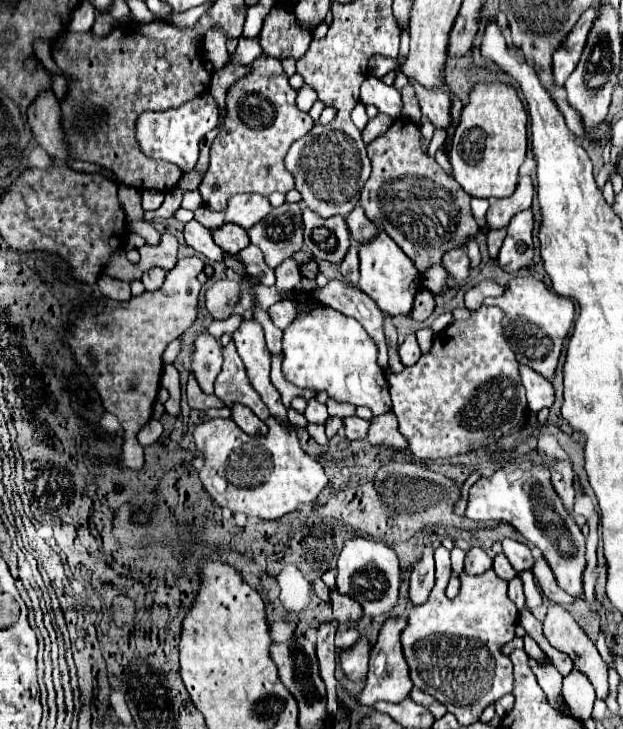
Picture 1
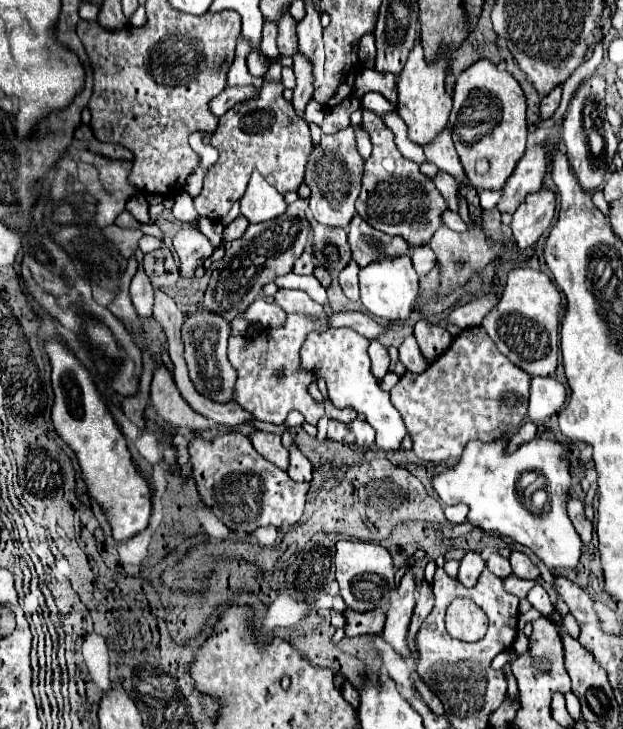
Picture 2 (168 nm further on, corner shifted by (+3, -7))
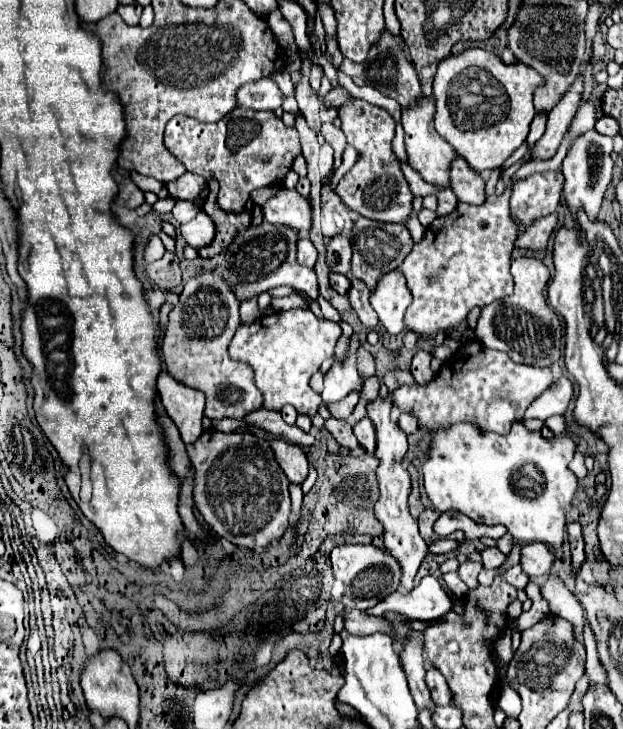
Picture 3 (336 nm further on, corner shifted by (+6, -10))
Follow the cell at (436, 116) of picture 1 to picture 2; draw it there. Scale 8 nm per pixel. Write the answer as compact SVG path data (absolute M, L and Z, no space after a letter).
M444 129L444 133L440 137L436 137L436 141L432 141L432 145L428 145L428 149L424 153L426 153L426 159L430 163L434 163L440 171L446 171L448 175L452 175L458 185L468 185L464 167L458 159L458 153L454 149L448 129Z

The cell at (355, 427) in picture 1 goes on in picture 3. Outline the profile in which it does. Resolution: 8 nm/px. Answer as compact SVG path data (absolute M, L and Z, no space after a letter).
M367 416L353 426L353 432L355 432L355 438L359 440L359 444L367 452L375 452L375 428L373 428L373 422Z

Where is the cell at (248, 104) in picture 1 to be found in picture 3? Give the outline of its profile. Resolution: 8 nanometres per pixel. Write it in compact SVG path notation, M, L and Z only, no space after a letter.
M235 108L233 112L227 112L219 122L215 124L203 124L197 120L191 120L189 116L175 116L167 128L165 128L165 146L167 150L185 164L185 168L193 174L199 174L205 180L217 180L219 182L219 194L217 204L227 214L241 214L243 206L247 202L247 194L251 190L263 188L263 186L277 186L283 182L283 178L293 170L293 160L301 154L299 146L299 134L295 128L287 128L275 112L255 112L247 108Z

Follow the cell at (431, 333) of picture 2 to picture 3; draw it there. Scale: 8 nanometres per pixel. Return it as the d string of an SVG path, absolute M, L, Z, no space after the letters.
M419 350L415 356L413 356L413 360L411 360L411 374L415 376L415 380L419 382L419 384L427 384L431 378L433 378L433 372L431 372L431 368L429 368L429 362L433 360L433 356L431 356L431 352L427 352L427 350Z

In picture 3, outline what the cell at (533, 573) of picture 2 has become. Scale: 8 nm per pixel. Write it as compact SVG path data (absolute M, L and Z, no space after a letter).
M527 544L521 548L519 564L529 578L549 574L549 568L553 564L553 552L545 544Z

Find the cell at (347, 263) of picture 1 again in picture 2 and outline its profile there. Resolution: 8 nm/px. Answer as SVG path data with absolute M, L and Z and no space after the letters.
M352 261L342 273L340 273L340 287L344 289L344 295L350 301L358 301L360 299L360 291L358 291L358 271L360 267L356 265L356 261Z

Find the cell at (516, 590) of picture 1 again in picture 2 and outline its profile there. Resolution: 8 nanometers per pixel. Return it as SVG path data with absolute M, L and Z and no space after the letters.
M510 575L510 577L504 577L504 589L516 597L526 597L528 591L536 585L536 581L526 581L526 579L520 579L516 575Z

